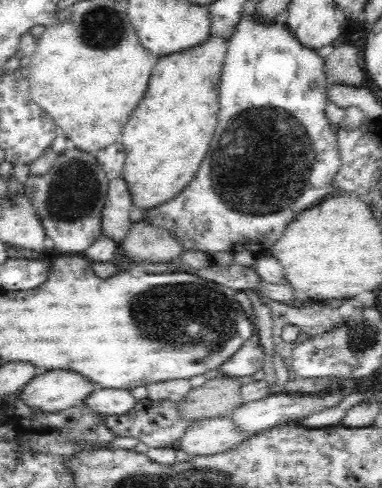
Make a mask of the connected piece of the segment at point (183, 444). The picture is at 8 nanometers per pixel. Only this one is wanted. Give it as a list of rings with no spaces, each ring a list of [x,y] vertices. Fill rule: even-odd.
[[[227,415],[200,419],[184,429],[184,434],[173,444],[173,448],[186,453],[190,458],[208,457],[241,445],[251,437],[234,428]]]

